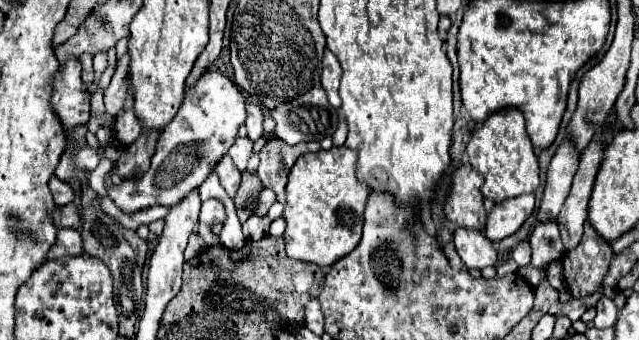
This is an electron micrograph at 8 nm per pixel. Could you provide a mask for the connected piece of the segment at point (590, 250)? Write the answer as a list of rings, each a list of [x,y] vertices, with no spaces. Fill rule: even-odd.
[[[587,222],[579,248],[569,250],[563,256],[563,272],[571,296],[585,298],[595,294],[603,284],[611,258],[613,250],[609,242],[595,234],[591,224]]]

